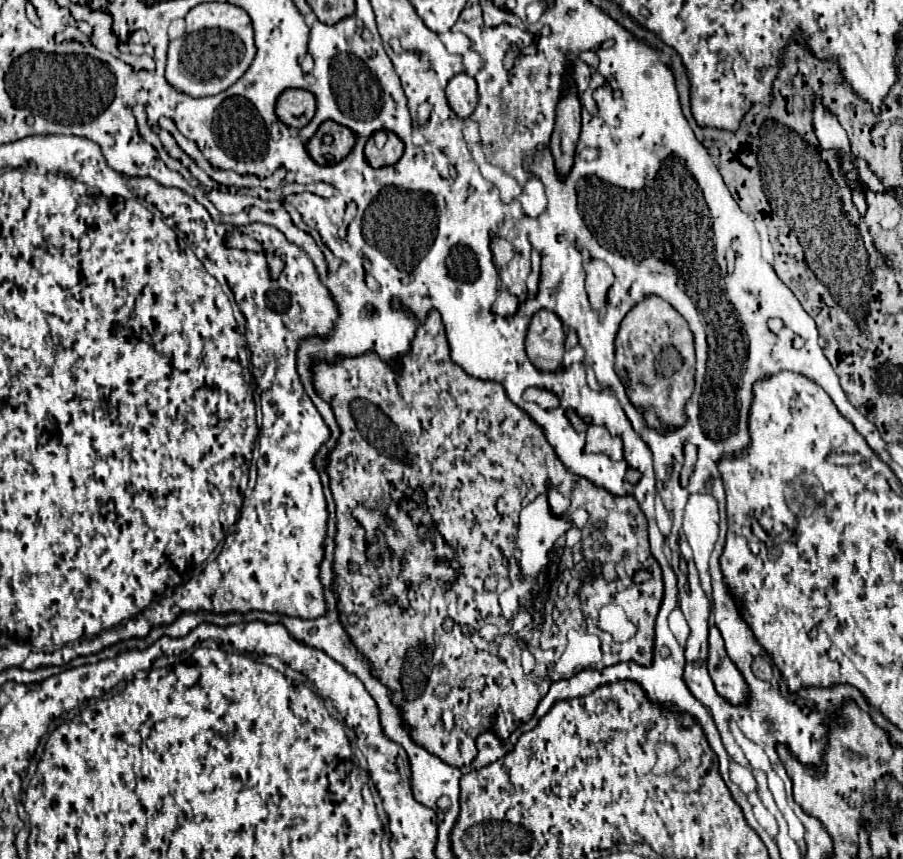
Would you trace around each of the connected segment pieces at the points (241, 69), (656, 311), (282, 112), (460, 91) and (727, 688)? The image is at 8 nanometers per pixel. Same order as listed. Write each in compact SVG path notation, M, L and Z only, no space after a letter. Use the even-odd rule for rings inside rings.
M201 3L187 13L185 21L185 35L169 43L165 79L177 91L191 97L217 95L231 87L249 69L255 57L251 19L241 7L231 3ZM211 35L215 41L209 41Z
M651 295L627 313L615 341L615 371L619 379L625 383L629 401L639 411L651 405L655 409L655 415L663 431L675 431L687 423L685 405L695 387L695 343L693 343L693 333L689 325L667 301Z
M285 89L275 105L277 117L287 127L305 127L315 115L315 97L305 89Z
M459 73L447 85L447 101L457 117L467 119L477 107L477 83L471 75Z
M715 625L709 627L709 675L715 683L717 693L723 699L727 699L733 705L747 701L747 683L735 667L735 663L729 659L723 647L723 637Z

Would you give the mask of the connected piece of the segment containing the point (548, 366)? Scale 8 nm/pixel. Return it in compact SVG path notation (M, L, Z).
M539 311L531 319L527 333L527 355L539 371L557 371L563 361L565 331L561 319L551 311Z

